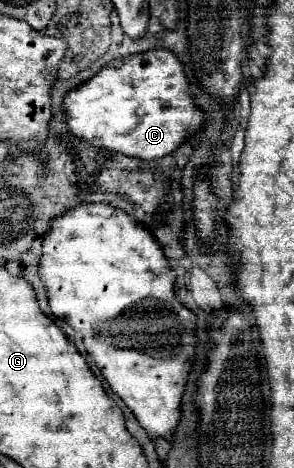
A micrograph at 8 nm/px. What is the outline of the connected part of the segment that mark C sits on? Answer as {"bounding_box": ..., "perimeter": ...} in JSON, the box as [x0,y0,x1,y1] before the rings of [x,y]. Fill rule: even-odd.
{"bounding_box":[63,47,203,161],"perimeter":[[[165,47],[149,49],[145,53],[137,53],[113,65],[107,65],[79,89],[67,93],[63,107],[67,111],[67,125],[75,137],[87,139],[95,147],[103,147],[145,161],[173,153],[179,145],[197,135],[203,127],[203,113],[193,101],[183,65],[175,57],[175,53],[171,53]]]}

